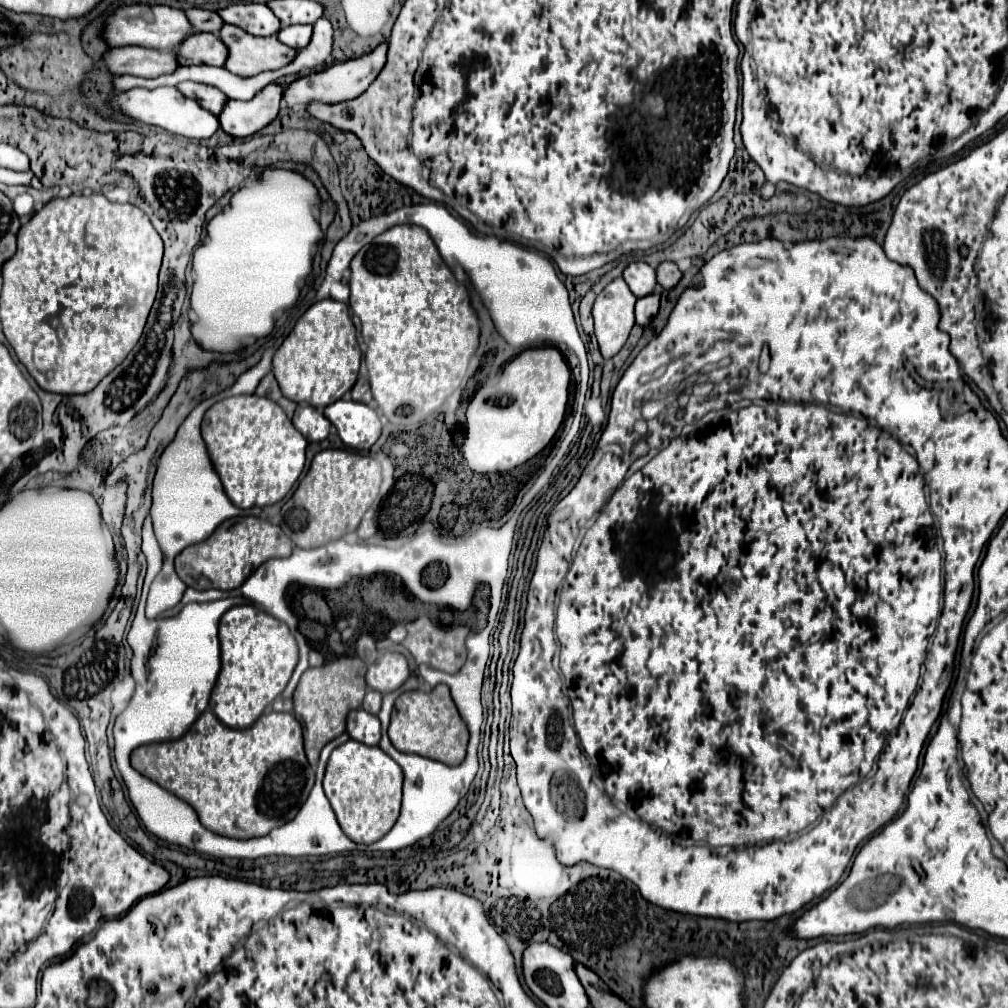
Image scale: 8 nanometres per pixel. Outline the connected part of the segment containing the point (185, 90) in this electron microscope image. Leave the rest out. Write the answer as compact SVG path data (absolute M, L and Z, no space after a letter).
M185 81L185 83L179 83L177 89L185 97L197 99L201 103L201 107L211 111L213 115L221 115L221 107L225 107L225 103L229 101L229 97L223 91L219 91L217 87L211 87L211 85L201 85L201 83Z

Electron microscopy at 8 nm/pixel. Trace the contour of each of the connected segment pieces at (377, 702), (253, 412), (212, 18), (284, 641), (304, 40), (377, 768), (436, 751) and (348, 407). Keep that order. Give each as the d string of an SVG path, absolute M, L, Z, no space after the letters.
M367 691L367 695L365 695L365 699L363 699L363 709L365 711L369 711L369 713L373 713L373 715L377 715L379 713L379 709L381 709L381 693L377 693L377 691Z
M241 395L215 403L203 417L201 433L227 497L241 509L281 501L305 467L305 437L293 427L285 411L267 397Z
M189 9L189 11L185 11L185 15L189 17L189 21L197 33L203 33L203 31L217 33L225 25L225 21L217 13L207 11L207 9Z
M253 605L233 607L221 617L219 641L221 673L213 687L209 709L231 729L247 729L287 687L299 659L297 641L283 621Z
M291 25L291 27L283 27L277 37L281 43L293 47L293 49L303 49L309 45L313 35L313 25Z
M347 741L333 749L323 777L325 795L337 815L343 833L355 843L375 843L391 831L401 807L401 767L379 747Z
M437 685L427 693L407 691L395 701L395 707L391 713L391 725L389 725L389 739L393 747L401 753L415 753L455 767L465 759L469 731L451 699L449 687Z
M339 399L325 409L325 417L337 427L341 441L357 451L371 449L381 435L379 415L365 403Z

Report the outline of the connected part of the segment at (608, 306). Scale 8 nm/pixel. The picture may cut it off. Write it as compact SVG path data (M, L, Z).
M621 277L599 293L593 305L593 319L603 359L611 359L625 345L629 331L635 325L635 301L637 297L629 291L629 285Z

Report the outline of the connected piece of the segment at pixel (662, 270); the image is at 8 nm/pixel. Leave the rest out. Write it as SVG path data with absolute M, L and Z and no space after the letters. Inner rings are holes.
M665 261L665 263L661 263L659 265L659 269L657 269L657 281L659 281L659 285L663 287L663 289L673 289L679 281L681 281L681 271L679 271L679 267L675 265L675 263L669 263L669 261Z

